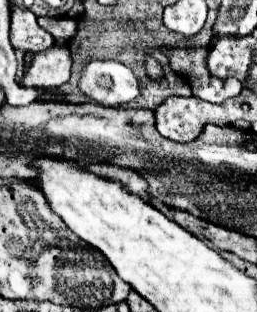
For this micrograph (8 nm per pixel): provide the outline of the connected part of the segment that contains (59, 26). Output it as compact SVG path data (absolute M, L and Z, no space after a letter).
M38 17L38 25L50 31L58 44L67 44L77 31L76 20L64 17Z

